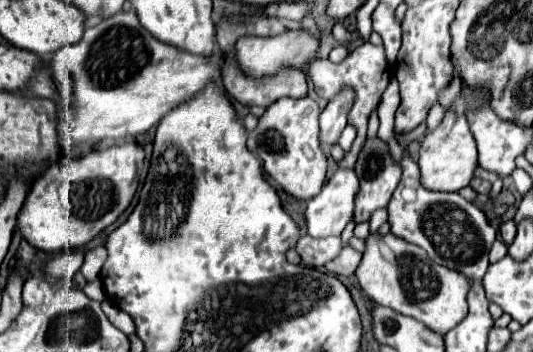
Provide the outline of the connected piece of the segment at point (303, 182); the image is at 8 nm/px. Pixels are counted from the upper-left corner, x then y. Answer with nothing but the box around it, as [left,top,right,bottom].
[248,99,326,199]

